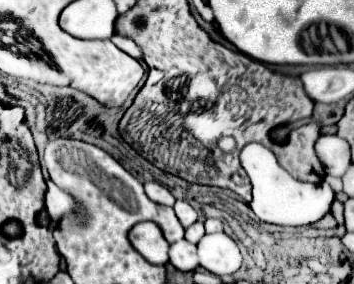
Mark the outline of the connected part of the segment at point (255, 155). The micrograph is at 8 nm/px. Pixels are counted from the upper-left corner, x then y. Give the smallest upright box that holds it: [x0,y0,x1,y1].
[239,142,333,227]

